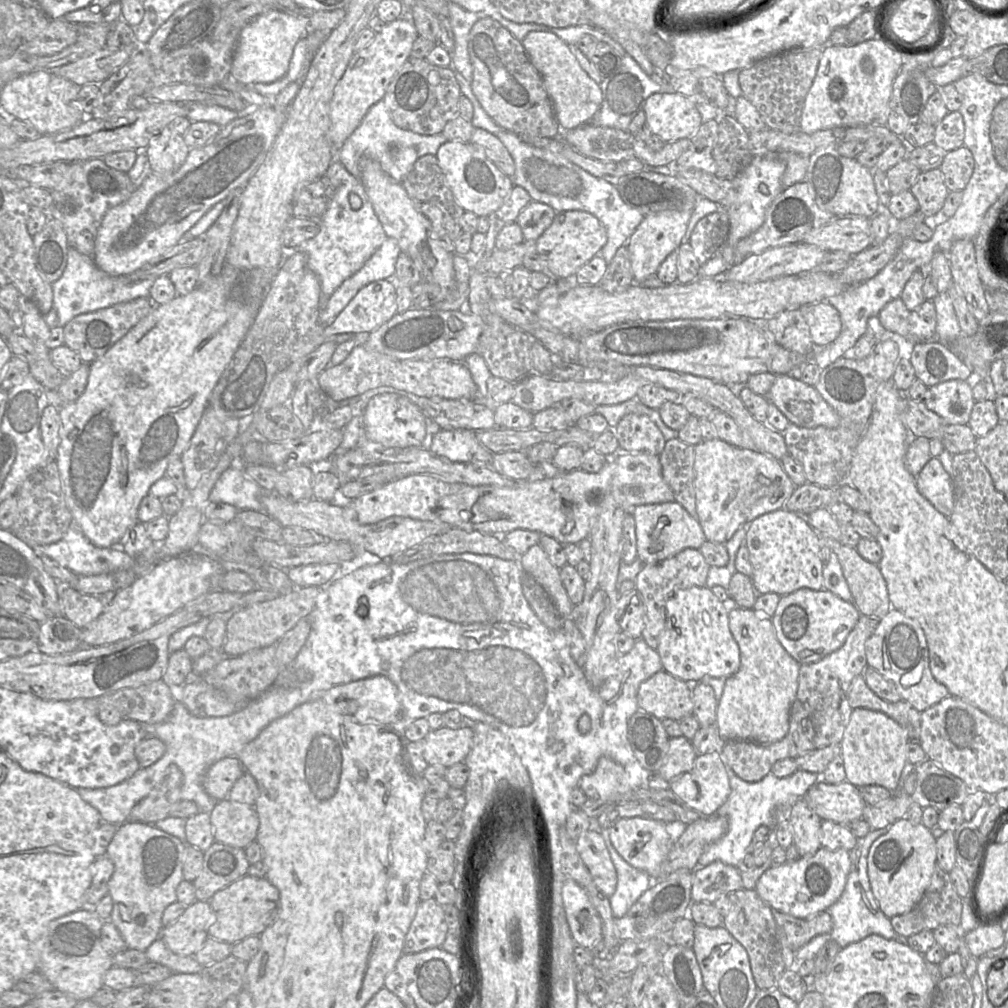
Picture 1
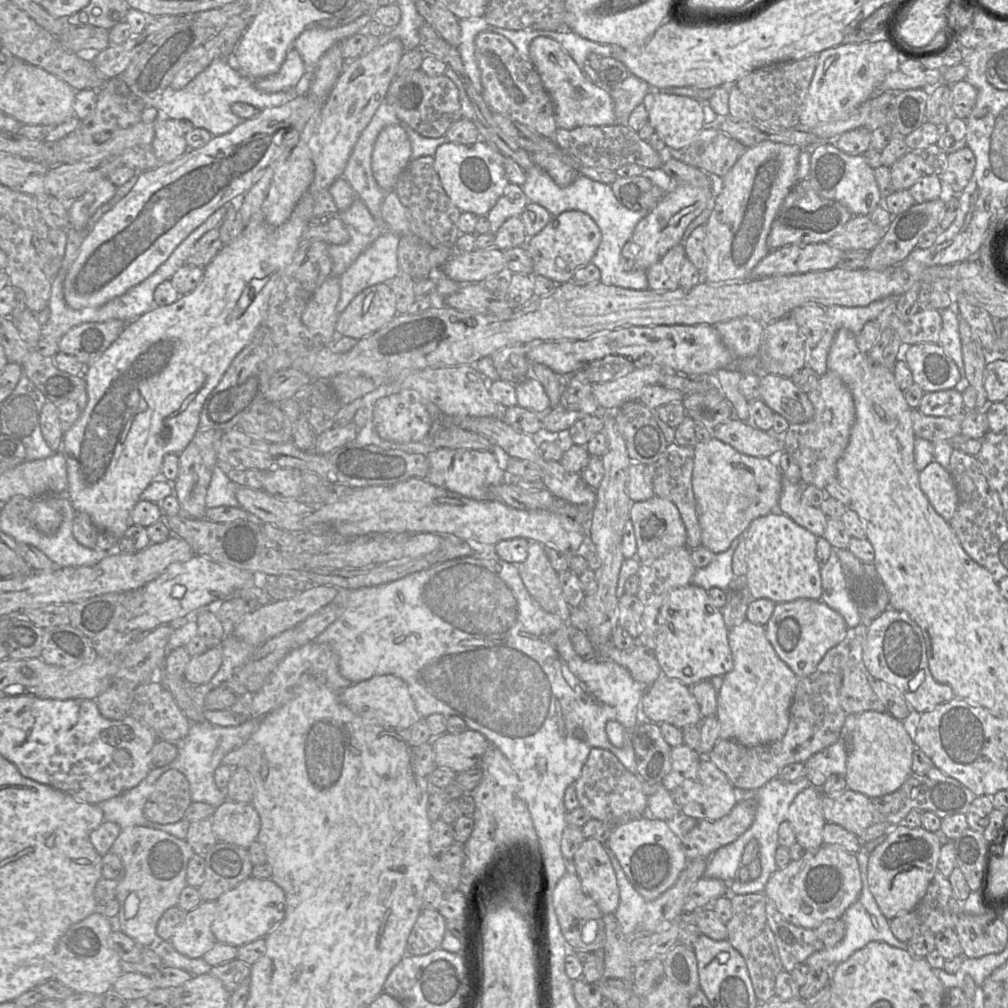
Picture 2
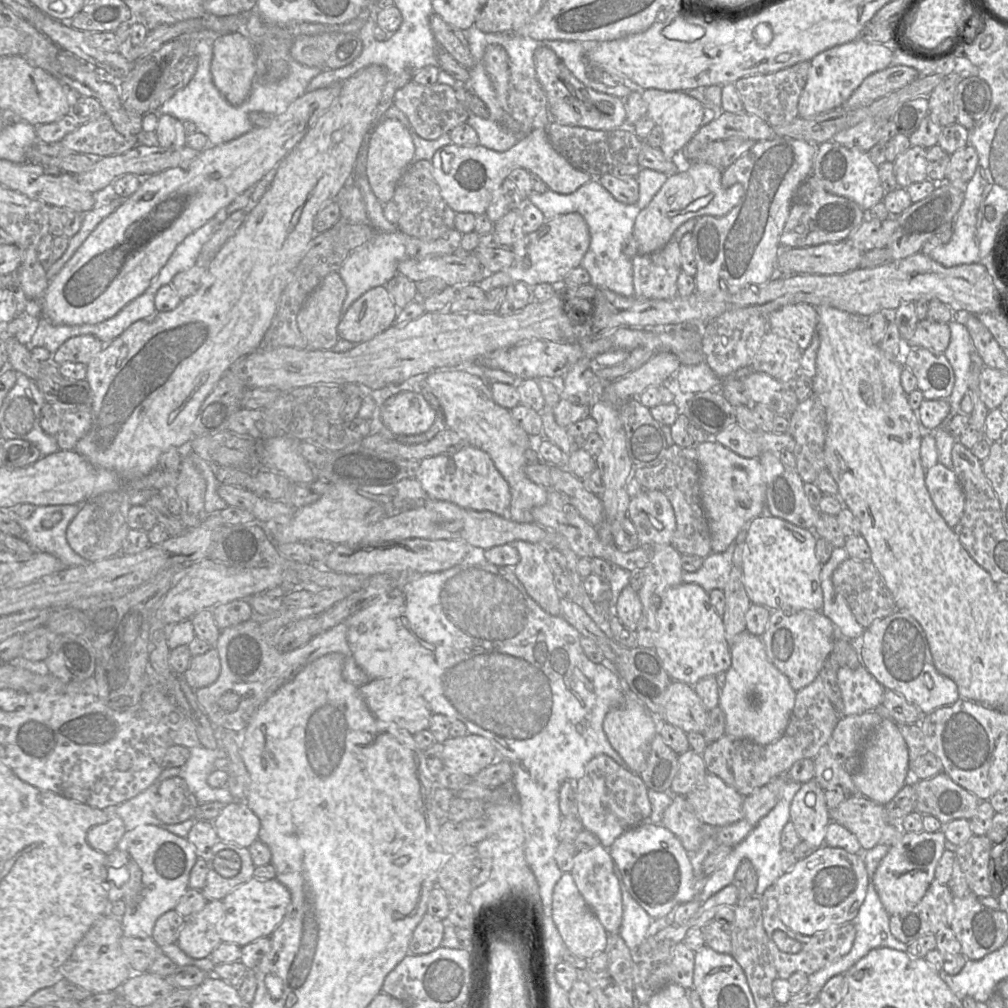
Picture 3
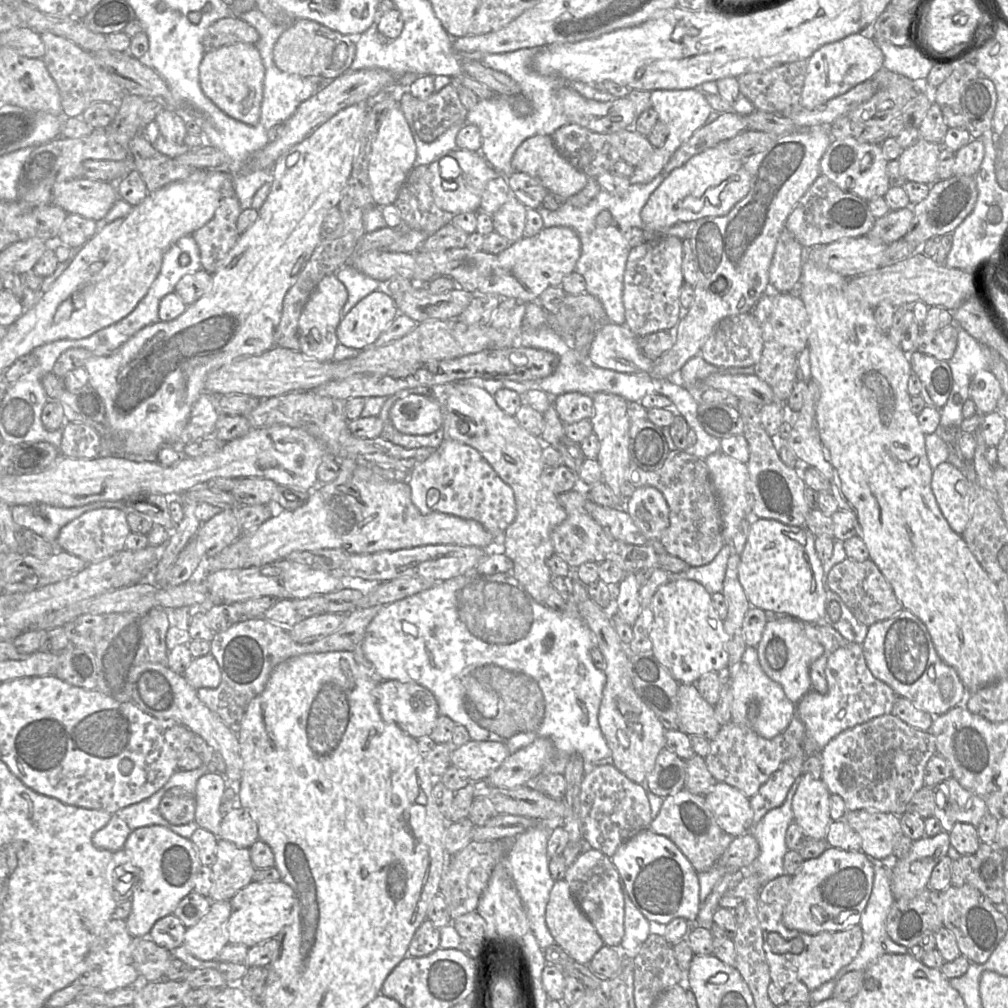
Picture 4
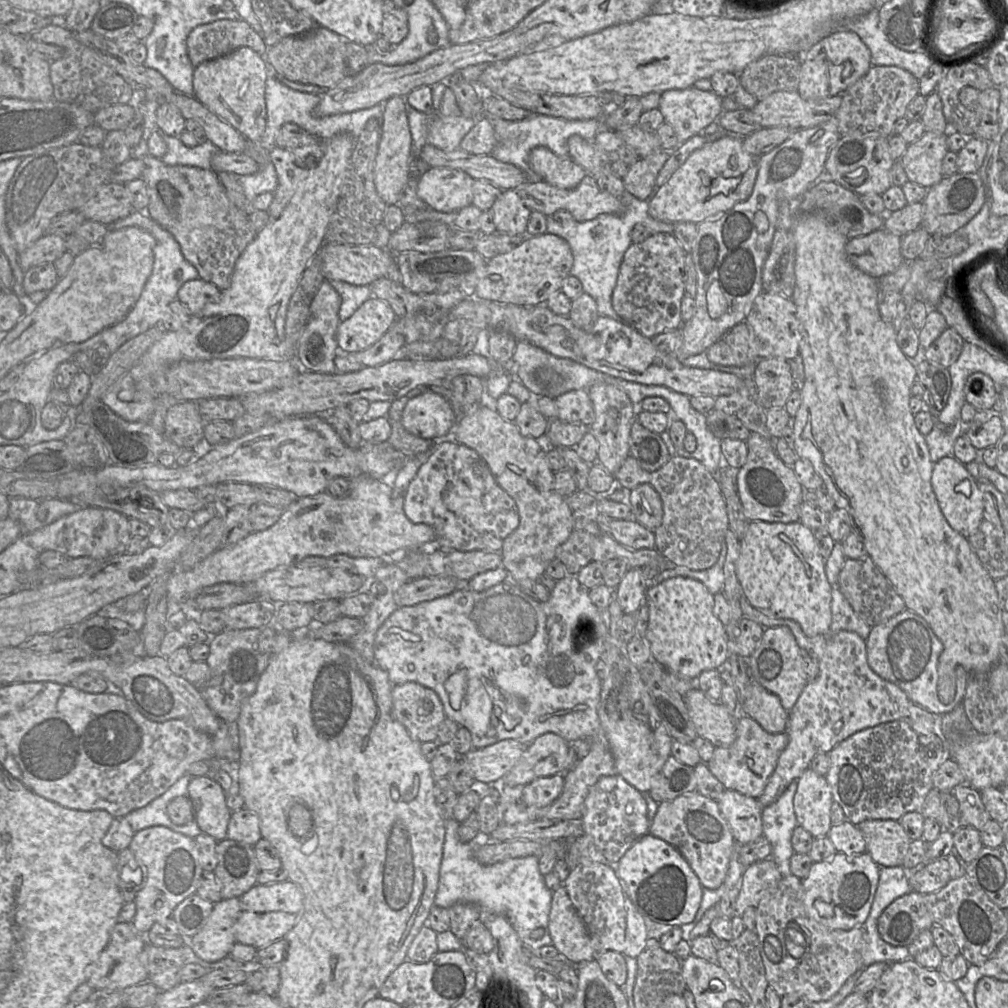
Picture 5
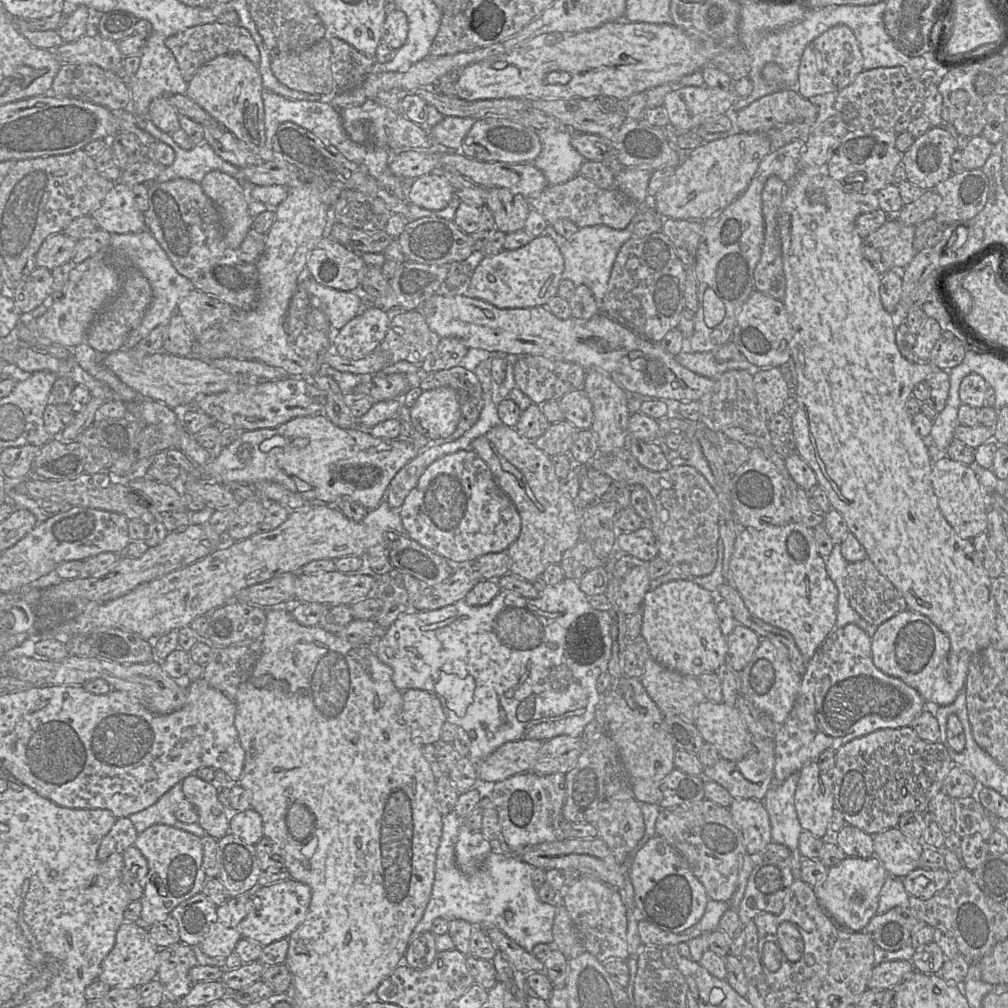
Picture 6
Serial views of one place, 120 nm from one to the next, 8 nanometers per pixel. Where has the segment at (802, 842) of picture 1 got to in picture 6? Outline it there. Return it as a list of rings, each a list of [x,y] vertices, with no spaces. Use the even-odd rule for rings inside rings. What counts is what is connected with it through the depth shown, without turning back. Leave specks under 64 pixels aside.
[[[816,762],[804,766],[799,772],[794,799],[801,827],[820,839],[830,838],[830,821],[835,809],[830,774],[822,771]]]

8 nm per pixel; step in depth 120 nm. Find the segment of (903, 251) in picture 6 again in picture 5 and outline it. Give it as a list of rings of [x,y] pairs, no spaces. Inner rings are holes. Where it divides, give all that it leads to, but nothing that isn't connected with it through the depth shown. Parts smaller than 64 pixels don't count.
[[[882,227],[870,234],[849,239],[845,251],[856,268],[879,279],[893,273],[903,264],[900,246],[901,236]]]

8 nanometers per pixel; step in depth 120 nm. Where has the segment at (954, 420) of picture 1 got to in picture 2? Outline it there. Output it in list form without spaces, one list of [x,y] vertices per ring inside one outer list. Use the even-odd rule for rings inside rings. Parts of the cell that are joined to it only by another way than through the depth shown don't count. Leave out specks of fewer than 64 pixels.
[[[955,388],[924,392],[918,410],[927,416],[946,417],[964,412],[962,393]]]

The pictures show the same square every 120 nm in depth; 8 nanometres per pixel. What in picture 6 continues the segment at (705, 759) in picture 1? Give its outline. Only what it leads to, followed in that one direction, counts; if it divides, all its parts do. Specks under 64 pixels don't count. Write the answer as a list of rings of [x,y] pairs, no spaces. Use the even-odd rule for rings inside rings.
[[[734,798],[728,809],[750,856],[758,854],[772,842],[770,819],[762,801]]]

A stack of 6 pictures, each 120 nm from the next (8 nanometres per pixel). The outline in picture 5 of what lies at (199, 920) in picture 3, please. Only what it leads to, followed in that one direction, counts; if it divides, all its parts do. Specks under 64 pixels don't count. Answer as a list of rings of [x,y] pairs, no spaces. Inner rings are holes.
[[[239,898],[223,899],[214,903],[202,929],[187,943],[193,952],[209,963],[216,963],[227,956],[235,944],[233,925],[240,911]]]

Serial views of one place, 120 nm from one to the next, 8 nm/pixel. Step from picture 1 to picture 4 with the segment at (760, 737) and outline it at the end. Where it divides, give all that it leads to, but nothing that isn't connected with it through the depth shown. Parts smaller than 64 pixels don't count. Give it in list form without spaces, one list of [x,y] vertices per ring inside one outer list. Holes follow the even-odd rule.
[[[746,647],[741,662],[736,669],[730,669],[730,688],[732,692],[731,721],[735,724],[751,726],[760,736],[772,739],[780,735],[796,714],[796,704],[785,695],[783,688],[771,680],[760,666],[756,647]],[[756,702],[757,709],[751,710],[754,718],[750,719],[749,703]]]

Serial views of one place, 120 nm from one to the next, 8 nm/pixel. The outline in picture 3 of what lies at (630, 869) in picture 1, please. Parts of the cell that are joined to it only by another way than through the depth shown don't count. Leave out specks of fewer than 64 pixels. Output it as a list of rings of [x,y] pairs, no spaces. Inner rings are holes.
[[[615,863],[614,874],[617,876],[622,895],[622,923],[619,934],[627,947],[633,951],[646,939],[651,917],[631,896]]]

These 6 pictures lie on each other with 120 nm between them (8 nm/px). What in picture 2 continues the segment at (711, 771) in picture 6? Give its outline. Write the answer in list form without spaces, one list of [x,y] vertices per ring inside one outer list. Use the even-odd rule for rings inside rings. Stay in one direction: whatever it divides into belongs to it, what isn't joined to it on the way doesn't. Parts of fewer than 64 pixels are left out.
[[[869,622],[848,628],[844,639],[831,648],[809,676],[798,678],[790,707],[789,725],[784,737],[763,746],[745,746],[736,741],[719,739],[706,756],[721,770],[738,791],[755,791],[793,763],[805,763],[812,755],[836,743],[847,713],[839,701],[839,690],[845,670],[860,667]]]

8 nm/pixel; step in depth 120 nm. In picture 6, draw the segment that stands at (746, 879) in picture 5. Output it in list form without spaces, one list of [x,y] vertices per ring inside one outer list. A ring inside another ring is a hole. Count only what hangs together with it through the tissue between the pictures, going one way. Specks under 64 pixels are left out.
[[[789,859],[755,864],[738,907],[742,926],[762,913],[780,914],[794,880]]]

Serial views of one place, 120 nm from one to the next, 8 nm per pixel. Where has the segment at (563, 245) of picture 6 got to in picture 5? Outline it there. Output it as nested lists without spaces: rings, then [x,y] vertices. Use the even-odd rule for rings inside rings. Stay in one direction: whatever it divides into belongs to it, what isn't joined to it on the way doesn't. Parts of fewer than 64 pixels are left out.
[[[654,186],[654,191],[645,200],[640,200],[627,192],[620,197],[624,205],[623,214],[601,214],[593,220],[578,222],[572,219],[560,224],[552,216],[546,216],[546,232],[565,239],[573,253],[573,266],[570,275],[577,277],[583,286],[583,291],[589,294],[597,303],[598,314],[622,321],[612,306],[612,293],[617,283],[619,269],[624,254],[632,244],[633,227],[643,224],[652,234],[673,234],[674,224],[652,218],[648,213],[649,204],[660,187]]]

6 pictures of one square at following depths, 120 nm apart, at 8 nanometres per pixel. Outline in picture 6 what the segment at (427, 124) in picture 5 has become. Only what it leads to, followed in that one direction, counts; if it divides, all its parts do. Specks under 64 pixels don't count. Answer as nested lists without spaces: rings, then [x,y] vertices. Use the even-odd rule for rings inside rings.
[[[455,116],[443,117],[429,131],[430,137],[437,147],[450,151],[460,151],[462,142],[476,119]]]

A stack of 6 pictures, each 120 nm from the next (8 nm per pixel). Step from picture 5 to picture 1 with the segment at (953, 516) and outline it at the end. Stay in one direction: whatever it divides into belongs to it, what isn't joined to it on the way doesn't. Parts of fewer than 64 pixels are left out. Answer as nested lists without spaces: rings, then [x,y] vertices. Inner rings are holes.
[[[931,457],[921,469],[916,486],[940,513],[950,517],[954,508],[952,480],[937,457]]]

